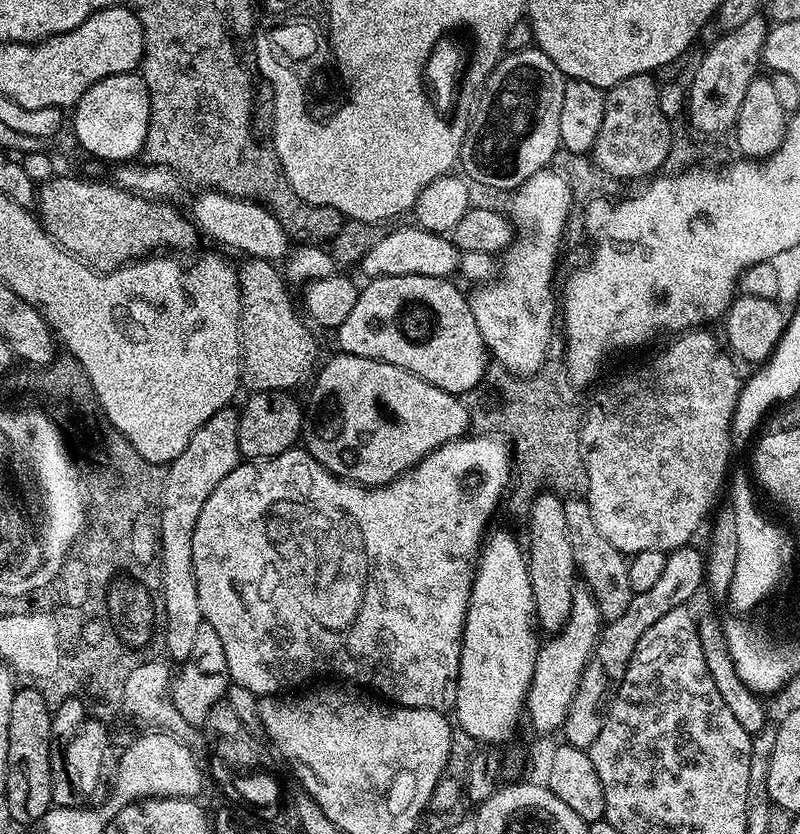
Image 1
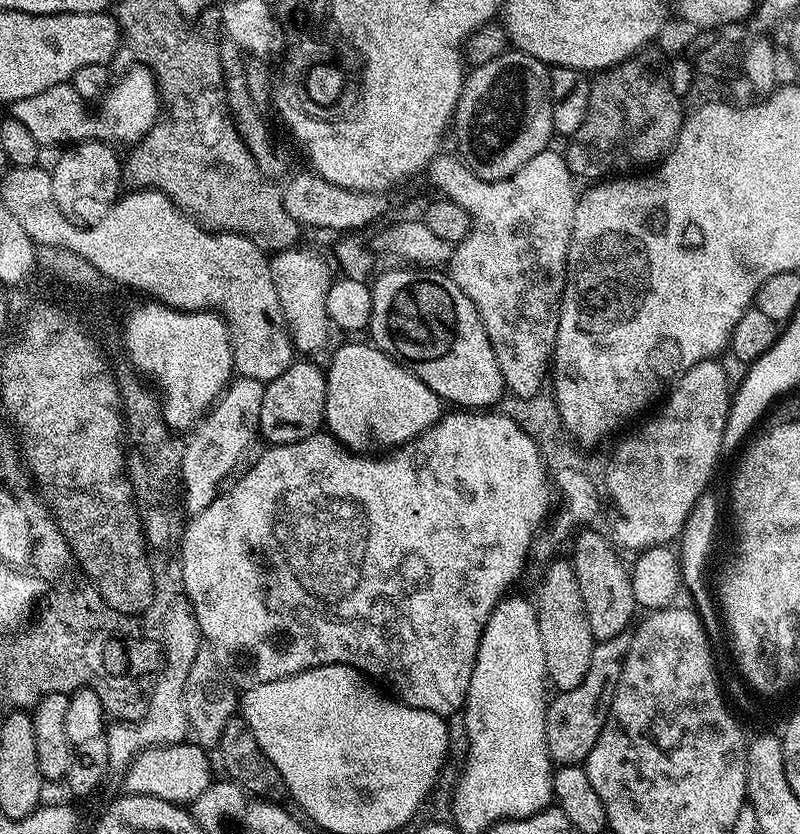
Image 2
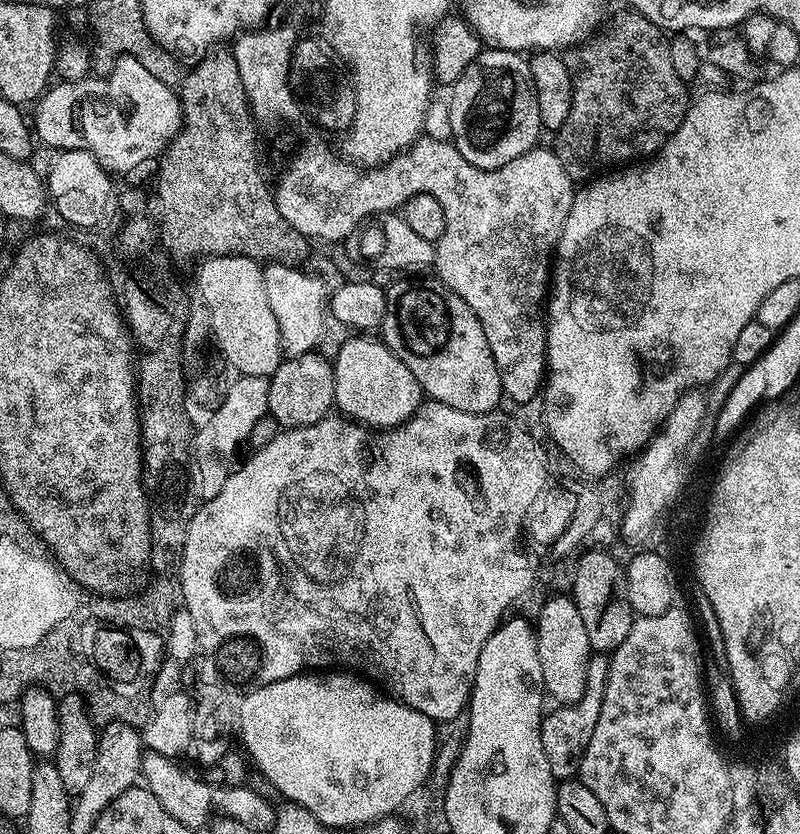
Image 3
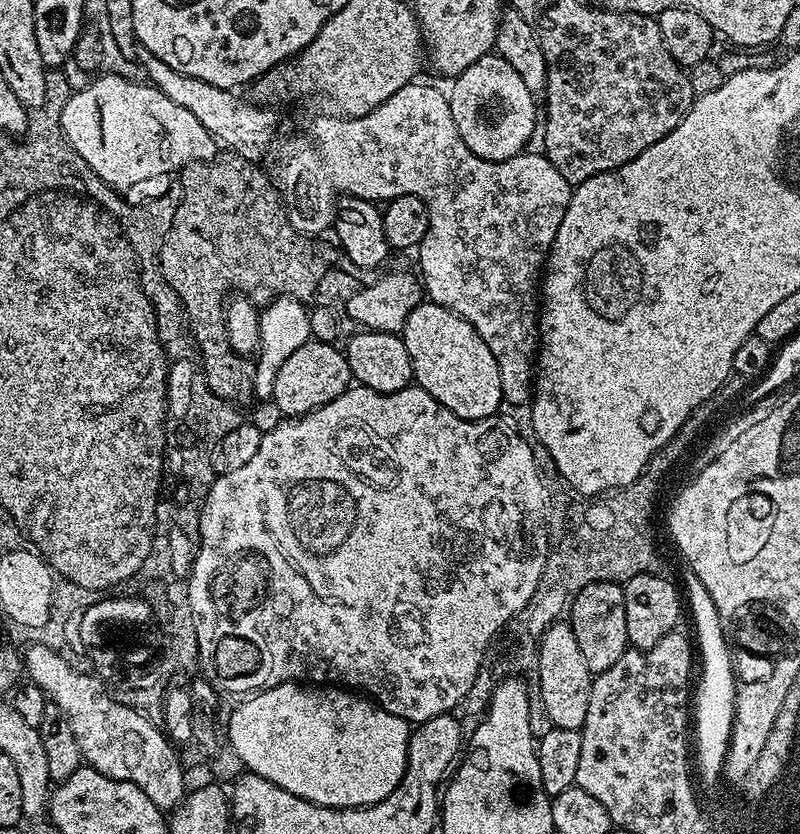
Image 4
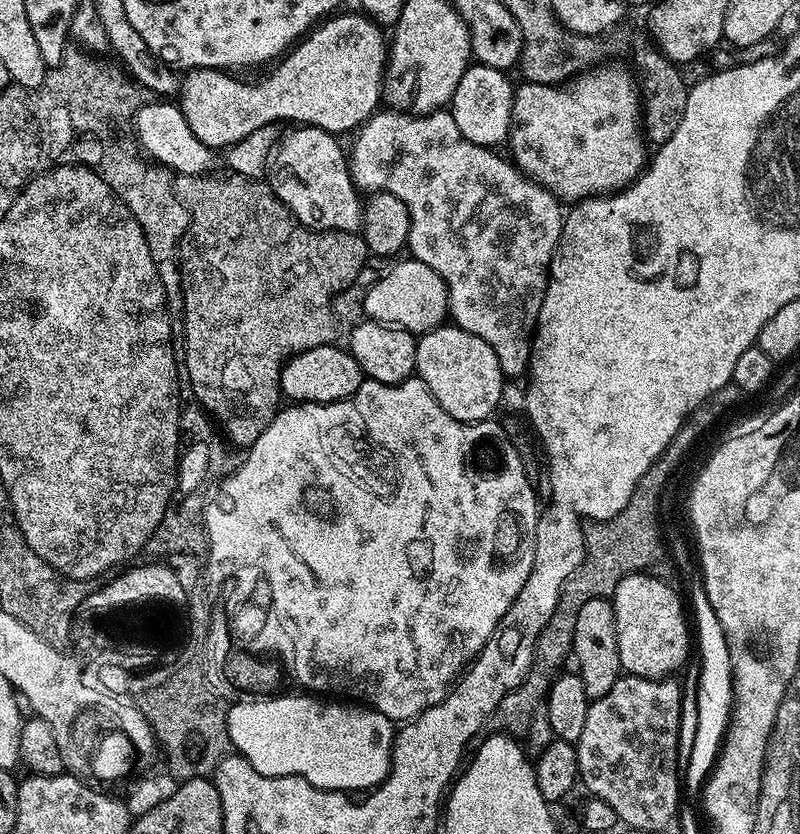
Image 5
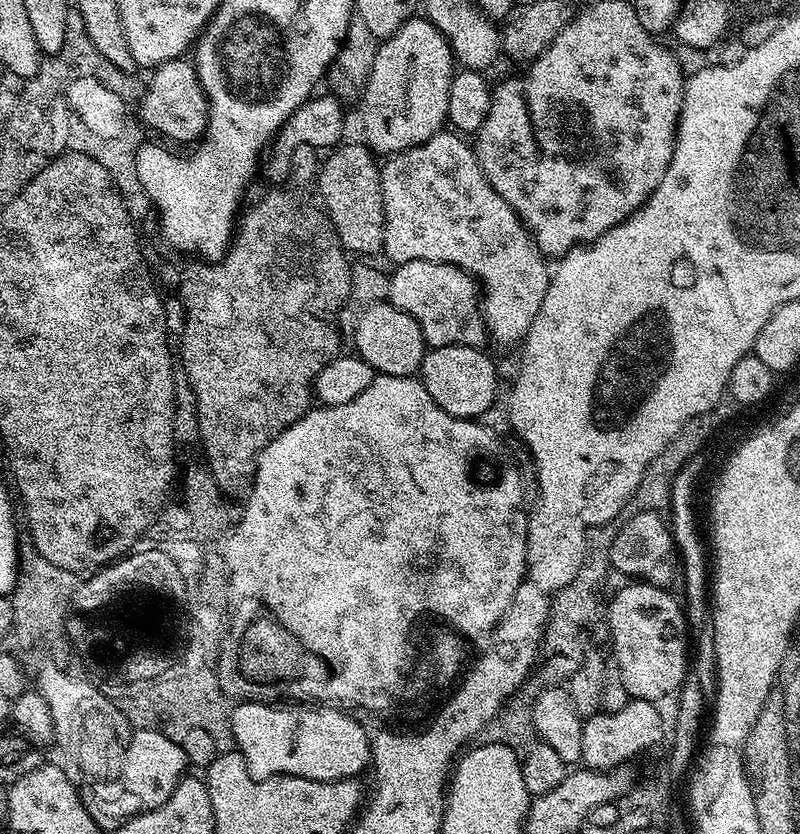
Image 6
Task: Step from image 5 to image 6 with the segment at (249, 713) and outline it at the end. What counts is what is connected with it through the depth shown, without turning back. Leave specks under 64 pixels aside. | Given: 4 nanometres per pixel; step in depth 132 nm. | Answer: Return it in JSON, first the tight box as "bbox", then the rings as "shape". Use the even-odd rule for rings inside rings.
{"bbox":[234,706,369,780],"shape":[[[242,706],[240,712],[234,714],[234,734],[240,736],[240,745],[243,752],[248,752],[248,772],[256,780],[269,780],[272,776],[301,776],[311,780],[352,780],[365,767],[369,767],[368,744],[364,744],[364,732],[360,727],[352,724],[352,720],[344,720],[344,716],[336,716],[336,712],[272,712],[272,708],[255,708]]]}

